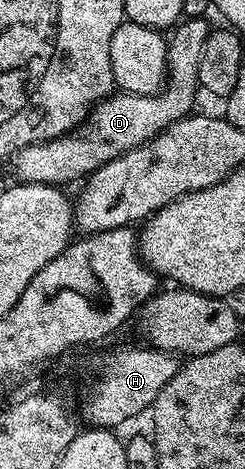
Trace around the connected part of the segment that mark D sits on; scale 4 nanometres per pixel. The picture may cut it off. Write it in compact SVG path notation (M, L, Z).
M207 18L184 19L176 24L168 39L168 73L164 86L155 95L125 95L113 93L100 100L88 113L88 118L67 135L35 143L16 152L16 179L21 183L51 183L65 185L71 179L79 180L97 171L102 165L114 161L122 153L161 135L171 123L193 114L198 92L198 61L202 45L210 30Z

